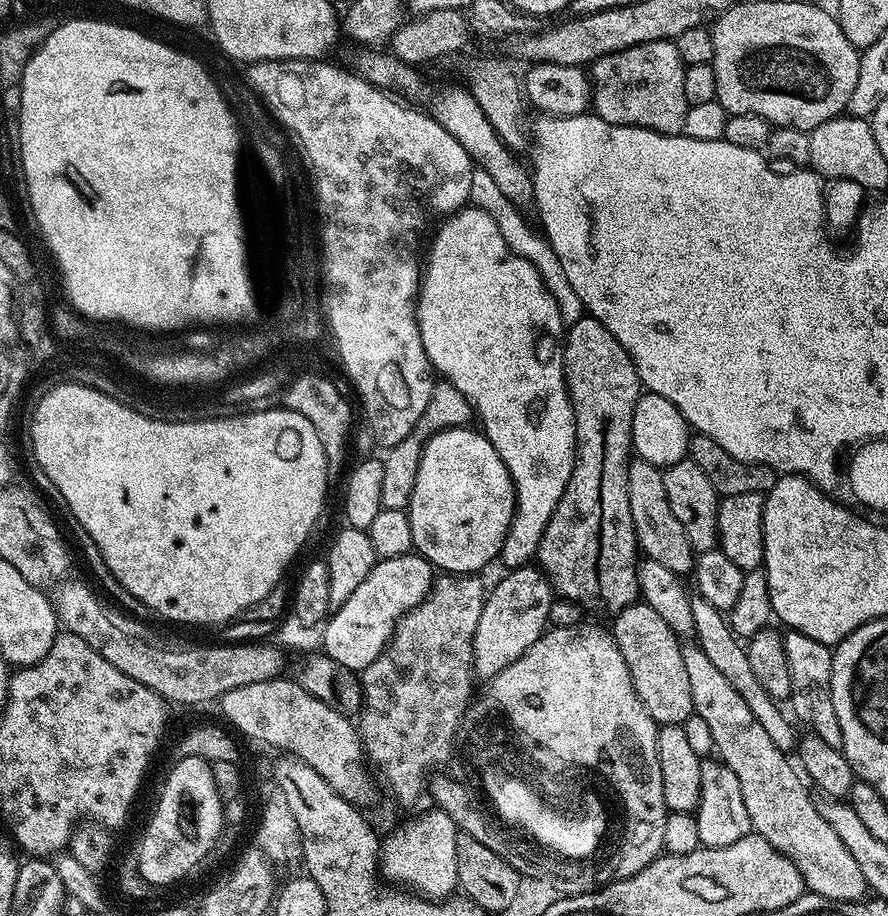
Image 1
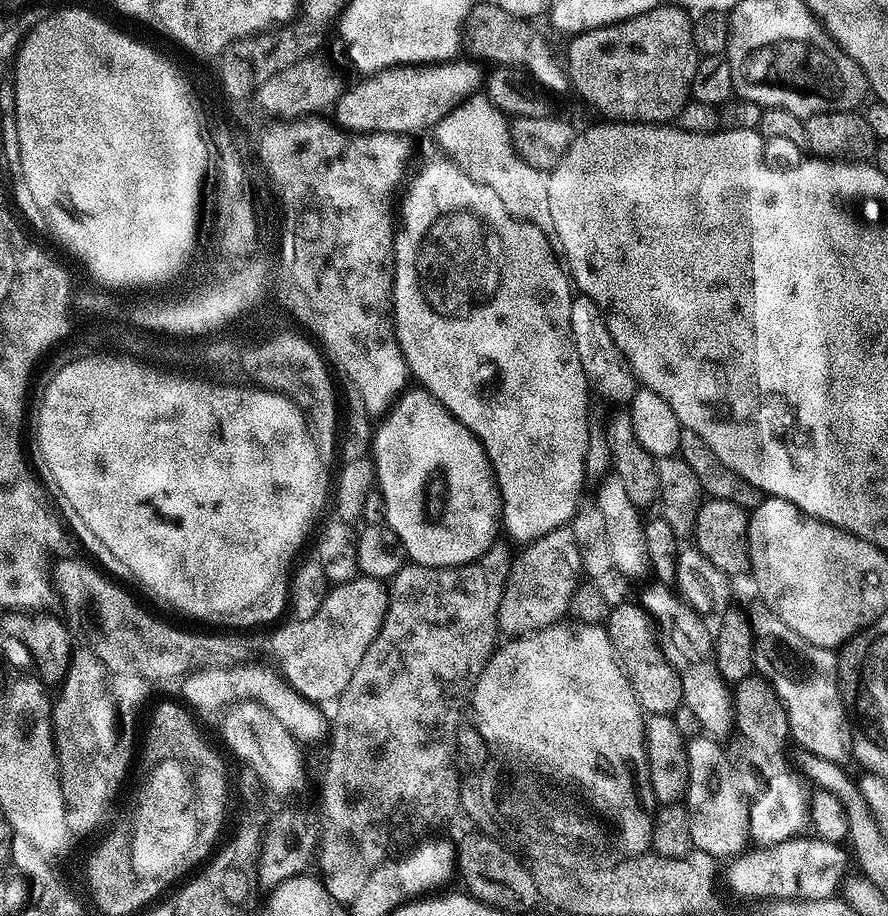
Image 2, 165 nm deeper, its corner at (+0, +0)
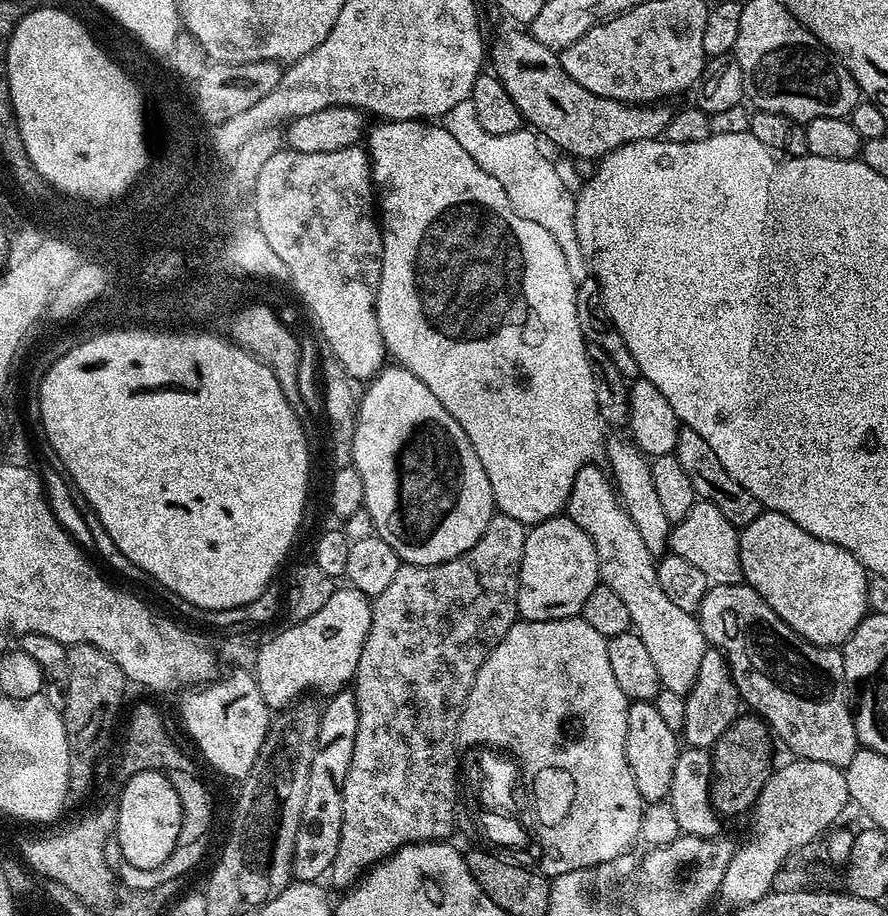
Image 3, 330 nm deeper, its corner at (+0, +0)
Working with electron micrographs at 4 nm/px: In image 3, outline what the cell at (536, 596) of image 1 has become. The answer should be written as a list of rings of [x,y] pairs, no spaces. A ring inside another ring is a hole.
[[[567,514],[551,516],[540,524],[528,528],[526,546],[520,559],[520,581],[516,595],[516,610],[522,620],[567,620],[580,616],[582,606],[586,606],[586,598],[590,598],[590,590],[601,583],[600,563],[594,550],[594,542],[590,542],[590,534],[578,526]]]

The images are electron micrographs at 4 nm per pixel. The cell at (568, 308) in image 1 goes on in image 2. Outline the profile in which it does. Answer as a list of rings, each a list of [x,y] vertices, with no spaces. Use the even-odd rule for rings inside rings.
[[[477,94],[462,101],[434,129],[436,140],[445,157],[457,164],[467,176],[482,186],[490,186],[502,206],[516,220],[525,220],[527,224],[538,226],[538,230],[551,234],[554,230],[554,218],[550,218],[550,190],[548,172],[527,165],[512,145],[509,134],[509,121],[505,113],[489,102],[487,95]]]

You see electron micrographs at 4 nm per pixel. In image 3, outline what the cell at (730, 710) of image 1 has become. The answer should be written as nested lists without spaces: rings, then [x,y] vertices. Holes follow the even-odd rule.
[[[593,462],[578,470],[570,490],[566,514],[578,522],[586,534],[590,534],[590,542],[594,542],[594,550],[598,554],[601,581],[610,586],[610,590],[622,598],[626,610],[630,610],[632,628],[650,653],[661,685],[685,697],[698,678],[698,668],[702,666],[702,654],[706,647],[700,621],[693,613],[674,606],[674,602],[666,598],[662,586],[658,586],[657,557],[652,556],[642,542],[630,514],[621,504],[609,473],[598,465]]]

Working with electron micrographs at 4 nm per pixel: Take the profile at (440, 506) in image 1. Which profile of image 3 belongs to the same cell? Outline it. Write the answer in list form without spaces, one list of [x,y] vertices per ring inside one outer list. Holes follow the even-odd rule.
[[[385,367],[365,387],[356,419],[352,464],[362,478],[364,507],[376,527],[375,535],[390,542],[403,563],[430,566],[458,558],[458,554],[470,550],[482,538],[493,518],[490,478],[486,478],[478,454],[470,446],[470,438],[466,438],[462,426],[454,422],[446,406],[405,368]]]

